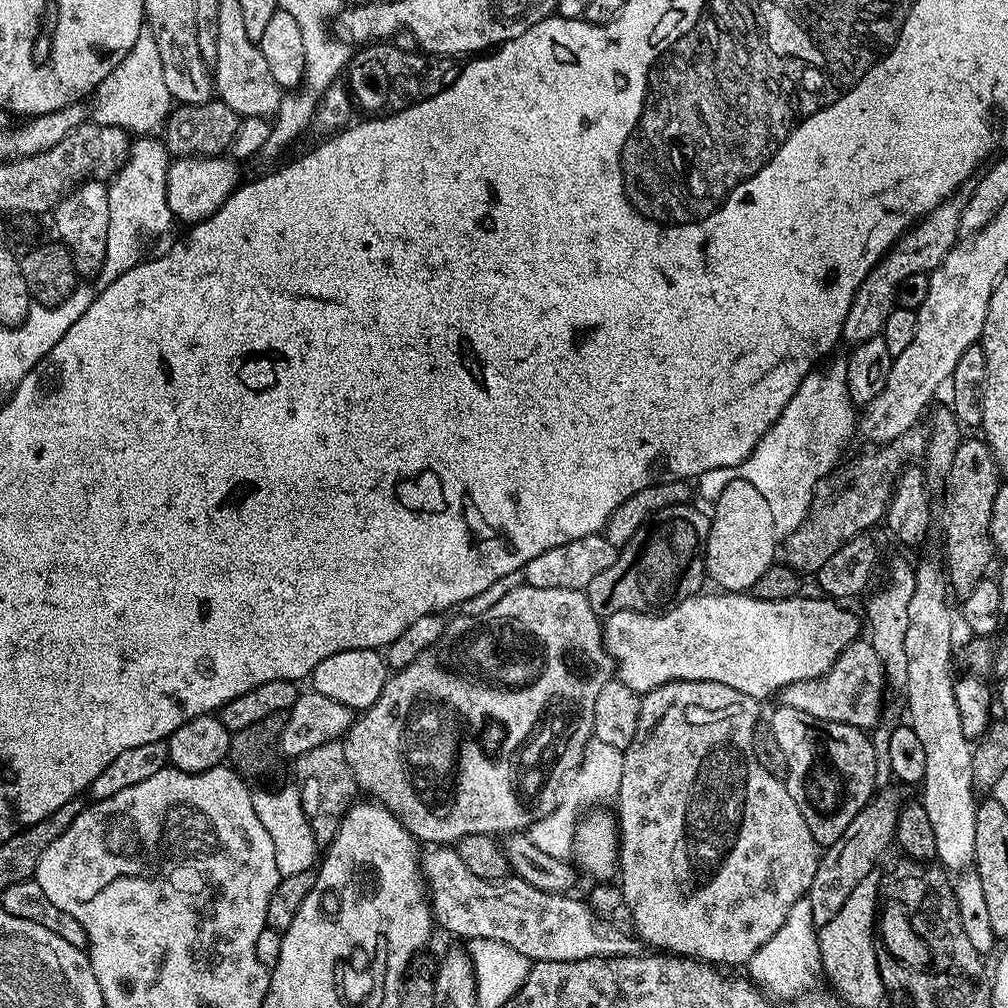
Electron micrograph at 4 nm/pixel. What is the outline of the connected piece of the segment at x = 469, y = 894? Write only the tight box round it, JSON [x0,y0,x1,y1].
[420,847,644,962]

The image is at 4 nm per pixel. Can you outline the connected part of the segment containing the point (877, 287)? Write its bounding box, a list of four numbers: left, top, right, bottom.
[842,194,965,346]

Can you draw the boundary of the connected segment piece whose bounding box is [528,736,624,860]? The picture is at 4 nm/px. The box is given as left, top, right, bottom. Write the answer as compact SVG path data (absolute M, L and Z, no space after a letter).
M595 736L589 740L584 751L583 760L578 769L578 776L582 778L582 786L578 790L579 796L561 795L560 804L554 812L532 824L528 830L531 841L538 850L545 851L551 857L558 859L569 859L574 850L576 825L579 824L583 810L582 808L594 808L606 800L613 801L620 791L622 780L622 762L624 753L621 749L607 745Z

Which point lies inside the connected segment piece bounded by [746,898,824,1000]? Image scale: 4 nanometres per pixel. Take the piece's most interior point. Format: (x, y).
(790, 964)

